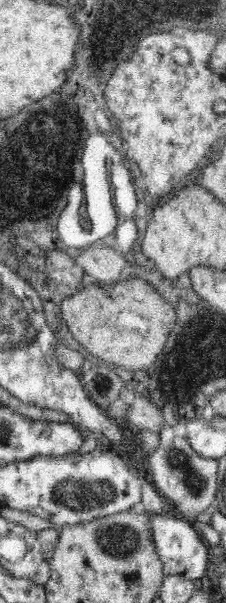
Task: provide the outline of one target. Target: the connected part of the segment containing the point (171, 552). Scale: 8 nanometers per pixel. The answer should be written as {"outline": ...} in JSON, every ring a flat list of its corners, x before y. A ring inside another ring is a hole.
{"outline":[[168,514,164,518,154,516,154,523,156,523,155,540,165,560,165,574,181,574,193,581,202,577,207,565,207,546,191,528,191,524]]}

